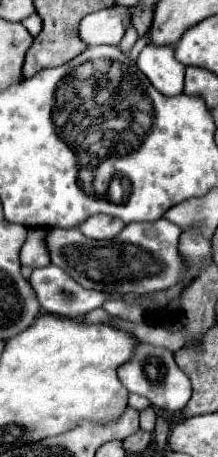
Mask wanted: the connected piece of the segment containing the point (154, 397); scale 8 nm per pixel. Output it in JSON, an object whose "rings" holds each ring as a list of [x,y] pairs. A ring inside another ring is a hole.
{"rings":[[[138,343],[136,345],[132,361],[128,361],[126,365],[122,365],[118,369],[118,377],[120,377],[120,381],[126,385],[126,389],[130,393],[144,395],[144,397],[148,397],[152,401],[154,407],[168,409],[170,413],[182,411],[182,407],[186,407],[186,403],[190,401],[190,395],[192,395],[190,379],[176,365],[172,351],[162,349],[162,347],[154,347],[154,345],[148,345],[148,343]]]}

